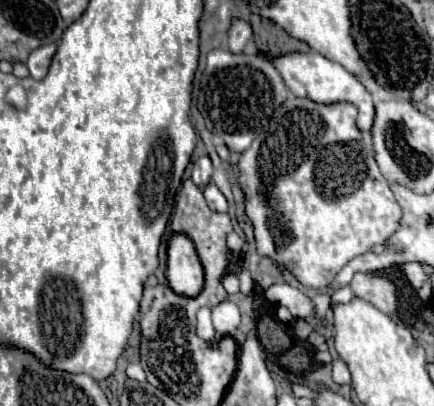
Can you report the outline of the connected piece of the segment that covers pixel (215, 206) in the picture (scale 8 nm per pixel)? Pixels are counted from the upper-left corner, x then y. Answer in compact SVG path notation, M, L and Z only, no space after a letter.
M209 183L209 185L203 189L203 193L205 193L205 199L207 199L207 205L209 205L213 211L217 211L217 213L227 213L227 199L225 199L225 195L217 189L215 183Z

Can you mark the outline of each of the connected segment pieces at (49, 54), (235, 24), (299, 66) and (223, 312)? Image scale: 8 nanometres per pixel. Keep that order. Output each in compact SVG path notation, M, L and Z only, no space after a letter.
M51 43L51 45L41 45L39 49L35 49L35 51L29 55L27 67L29 67L33 79L43 79L43 77L47 75L55 51L57 51L57 45Z
M235 17L229 27L229 49L233 53L241 53L249 41L251 41L251 25L245 19Z
M285 53L279 57L269 57L269 61L273 63L273 67L281 73L287 89L295 95L295 97L309 97L315 103L323 103L323 105L331 105L331 103L351 103L357 107L359 115L357 115L357 127L363 135L371 135L371 127L373 127L373 119L375 119L375 105L371 99L371 93L365 89L365 85L351 75L343 65L323 57L321 53Z
M223 301L213 307L213 327L219 337L233 333L239 327L239 309L231 301Z

